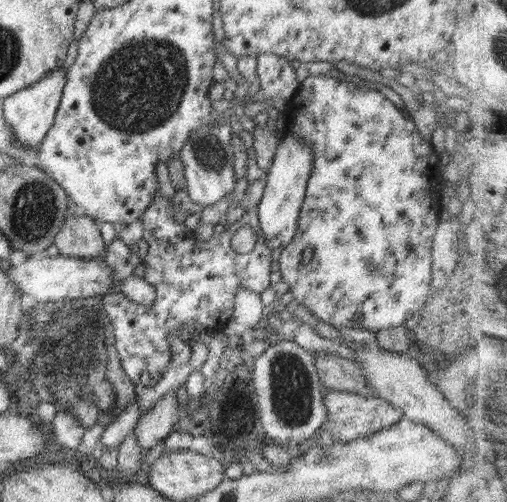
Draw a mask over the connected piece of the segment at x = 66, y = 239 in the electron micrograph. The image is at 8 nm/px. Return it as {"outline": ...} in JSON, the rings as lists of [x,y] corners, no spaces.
{"outline":[[[80,213],[68,216],[55,235],[54,244],[61,255],[80,259],[102,258],[106,245],[101,238],[101,224]]]}

